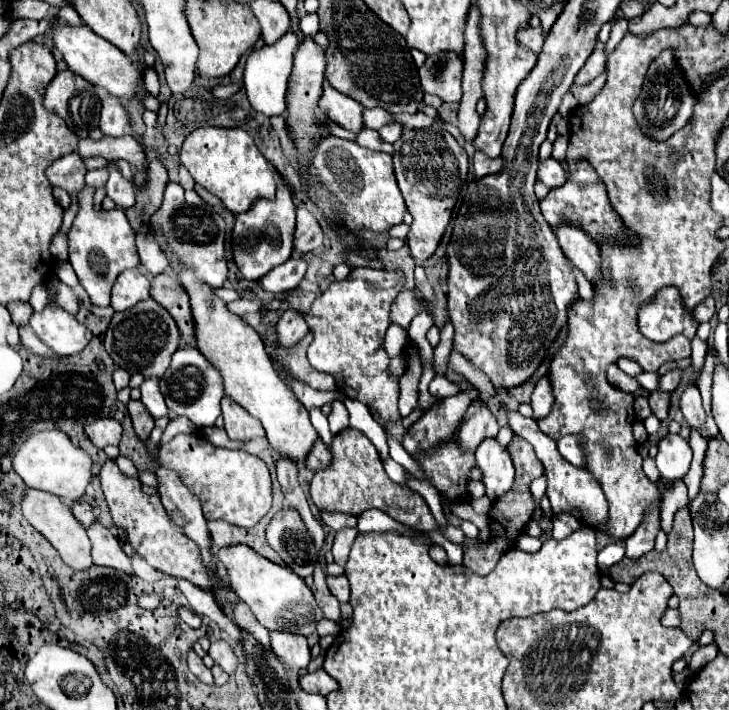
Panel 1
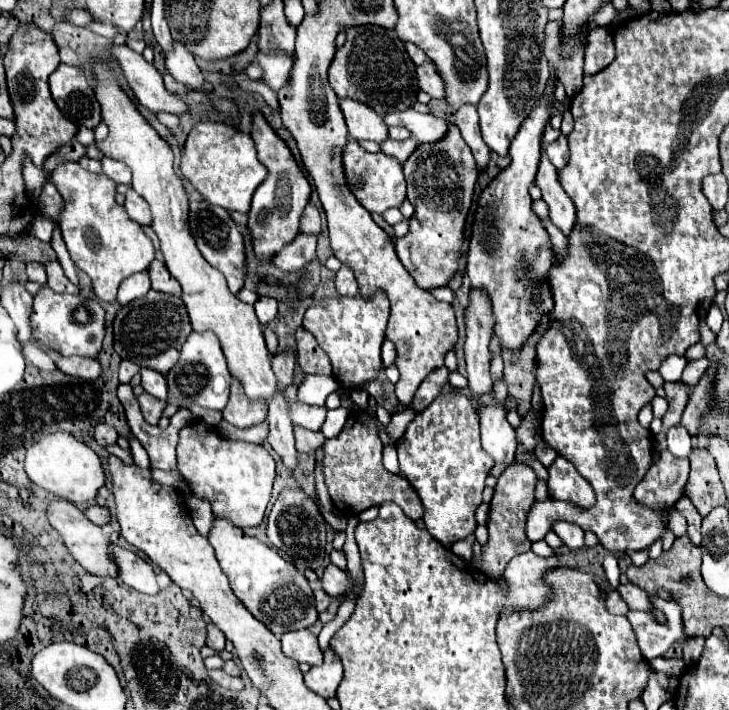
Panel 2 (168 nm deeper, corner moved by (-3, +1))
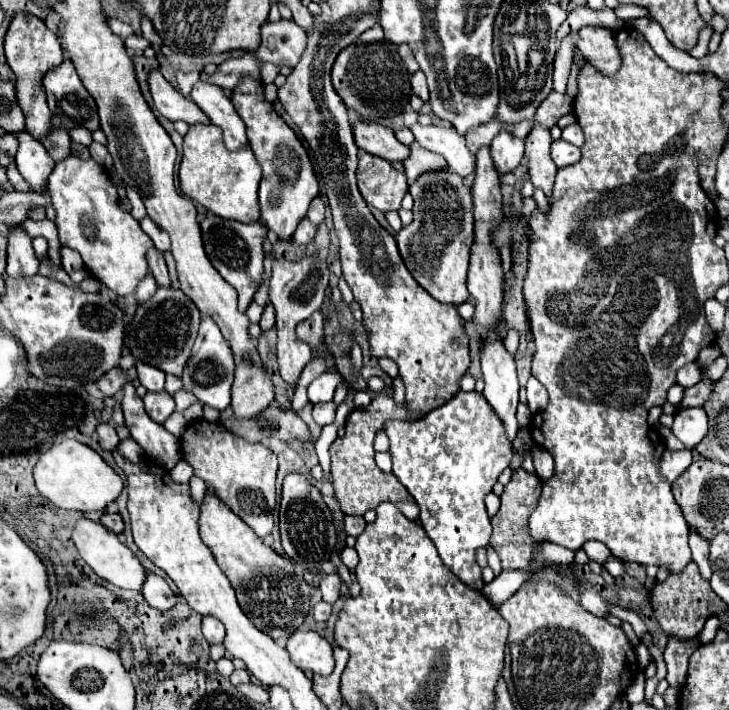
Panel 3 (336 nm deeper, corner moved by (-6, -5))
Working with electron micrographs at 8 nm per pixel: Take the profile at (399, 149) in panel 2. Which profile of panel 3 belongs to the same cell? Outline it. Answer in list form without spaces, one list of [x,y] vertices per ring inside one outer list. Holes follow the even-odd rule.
[[[414,142],[410,146],[410,158],[404,162],[406,168],[406,176],[408,176],[408,184],[412,184],[418,176],[426,174],[426,172],[434,172],[434,170],[448,170],[446,160],[422,146],[418,146],[418,142]]]

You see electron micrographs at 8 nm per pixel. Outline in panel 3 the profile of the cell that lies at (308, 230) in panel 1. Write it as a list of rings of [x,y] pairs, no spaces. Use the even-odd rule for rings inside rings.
[[[316,196],[316,198],[310,202],[310,208],[308,208],[308,218],[310,218],[310,222],[312,222],[314,226],[318,226],[318,224],[324,220],[324,210],[326,210],[324,200],[322,200],[320,196]]]

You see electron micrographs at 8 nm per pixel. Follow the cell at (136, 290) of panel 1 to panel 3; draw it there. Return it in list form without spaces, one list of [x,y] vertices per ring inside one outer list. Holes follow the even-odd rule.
[[[148,274],[148,276],[142,278],[142,282],[138,284],[138,288],[136,288],[136,298],[138,298],[140,302],[146,302],[146,300],[150,300],[150,298],[154,296],[156,288],[158,288],[158,284],[156,284],[154,276]]]

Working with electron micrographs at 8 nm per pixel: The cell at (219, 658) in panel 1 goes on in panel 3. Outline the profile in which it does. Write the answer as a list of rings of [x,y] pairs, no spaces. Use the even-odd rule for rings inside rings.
[[[204,616],[202,618],[202,634],[210,644],[220,644],[224,640],[224,626],[218,618],[212,616]]]

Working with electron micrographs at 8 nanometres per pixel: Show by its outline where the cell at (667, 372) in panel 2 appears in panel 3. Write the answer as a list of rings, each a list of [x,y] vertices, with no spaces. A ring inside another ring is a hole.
[[[696,362],[686,364],[684,368],[678,370],[678,384],[684,388],[690,388],[690,386],[698,384],[700,380],[702,380],[702,372],[700,372],[700,366]]]

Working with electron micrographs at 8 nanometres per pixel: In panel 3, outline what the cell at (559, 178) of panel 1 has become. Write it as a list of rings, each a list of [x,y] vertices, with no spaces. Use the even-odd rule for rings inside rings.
[[[560,138],[560,140],[552,142],[552,160],[558,168],[576,164],[580,160],[580,148],[576,148],[576,146],[572,146]]]

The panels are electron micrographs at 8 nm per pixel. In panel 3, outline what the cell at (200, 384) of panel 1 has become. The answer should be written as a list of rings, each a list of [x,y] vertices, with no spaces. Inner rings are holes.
[[[204,316],[200,322],[198,338],[192,348],[192,356],[184,366],[184,374],[182,374],[184,388],[192,390],[200,402],[214,406],[218,410],[224,410],[230,404],[232,380],[234,380],[234,354],[228,342],[224,340],[220,328],[216,326],[216,322],[210,316]]]

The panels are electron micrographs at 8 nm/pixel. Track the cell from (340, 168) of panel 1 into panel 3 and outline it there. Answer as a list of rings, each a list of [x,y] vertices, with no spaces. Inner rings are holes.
[[[362,154],[358,162],[358,188],[368,206],[374,206],[380,212],[400,210],[400,202],[408,192],[406,176],[392,168],[390,162]]]

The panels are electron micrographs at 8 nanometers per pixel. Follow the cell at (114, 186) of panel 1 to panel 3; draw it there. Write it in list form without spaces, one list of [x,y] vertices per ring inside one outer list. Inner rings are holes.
[[[150,218],[140,220],[140,226],[142,226],[142,230],[152,238],[152,242],[154,242],[154,246],[156,246],[158,250],[162,250],[162,252],[170,250],[170,236],[168,236],[160,226],[156,226]]]

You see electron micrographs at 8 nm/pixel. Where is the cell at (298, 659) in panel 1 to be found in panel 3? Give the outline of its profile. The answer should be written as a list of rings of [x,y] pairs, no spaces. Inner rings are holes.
[[[296,630],[290,634],[286,650],[300,670],[328,676],[334,670],[332,644],[312,630]]]

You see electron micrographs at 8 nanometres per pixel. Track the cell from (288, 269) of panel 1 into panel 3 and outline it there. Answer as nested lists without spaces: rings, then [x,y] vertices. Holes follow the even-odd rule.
[[[302,218],[302,222],[298,224],[298,228],[296,228],[292,240],[294,240],[294,244],[300,246],[300,244],[308,244],[308,242],[312,242],[314,236],[316,236],[316,226],[310,224],[308,218]]]

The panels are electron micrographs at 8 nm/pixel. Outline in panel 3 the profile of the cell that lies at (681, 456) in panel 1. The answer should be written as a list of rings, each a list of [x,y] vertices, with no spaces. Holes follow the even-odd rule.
[[[678,408],[674,414],[674,426],[672,432],[676,438],[680,438],[686,448],[694,448],[708,432],[708,416],[700,408]]]

